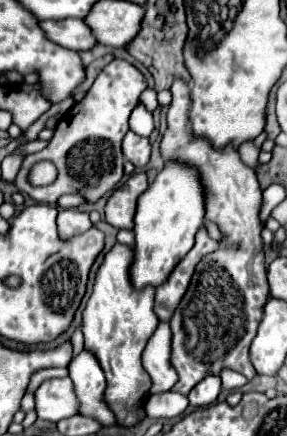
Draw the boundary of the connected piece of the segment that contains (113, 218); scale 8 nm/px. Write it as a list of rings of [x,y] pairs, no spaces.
[[[132,174],[120,188],[112,192],[106,202],[106,222],[116,228],[134,228],[136,200],[148,188],[146,174]]]

